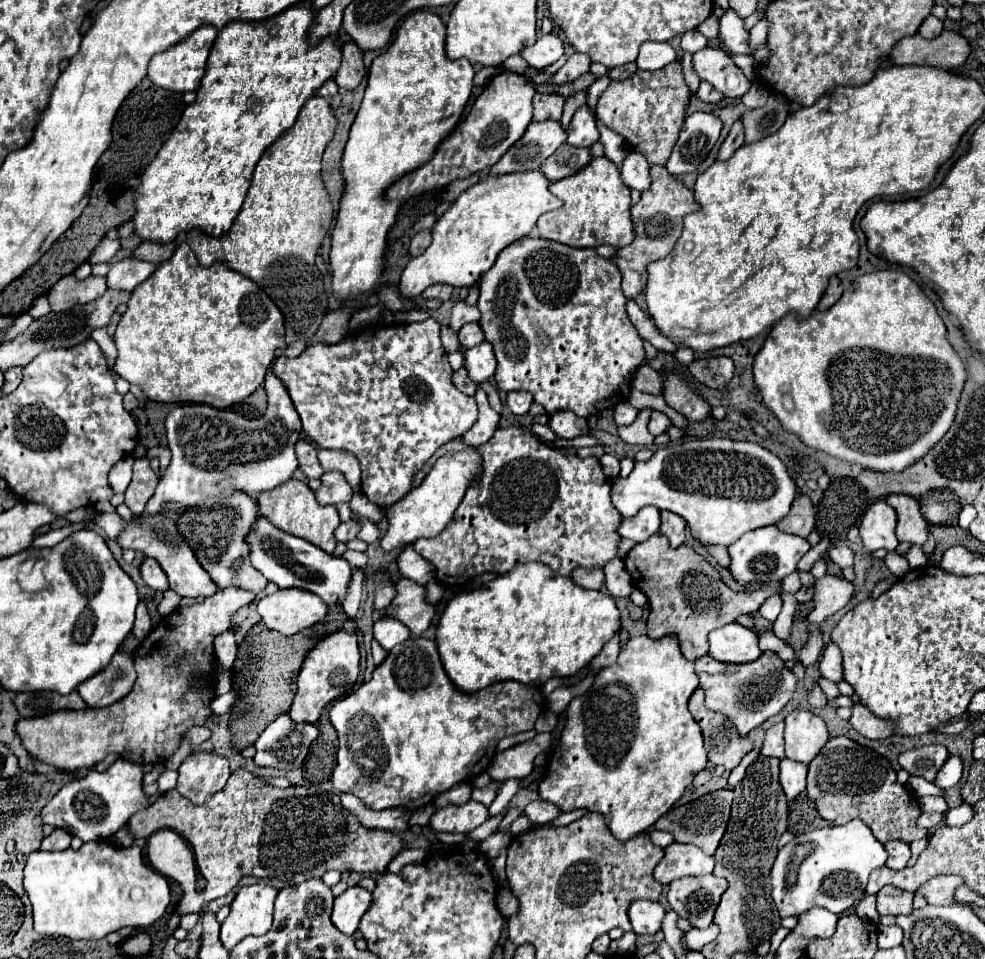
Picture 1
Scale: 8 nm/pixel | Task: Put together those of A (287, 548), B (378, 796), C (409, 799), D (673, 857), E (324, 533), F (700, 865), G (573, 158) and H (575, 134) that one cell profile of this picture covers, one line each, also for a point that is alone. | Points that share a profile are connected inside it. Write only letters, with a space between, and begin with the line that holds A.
A
B C
D F
E
G
H

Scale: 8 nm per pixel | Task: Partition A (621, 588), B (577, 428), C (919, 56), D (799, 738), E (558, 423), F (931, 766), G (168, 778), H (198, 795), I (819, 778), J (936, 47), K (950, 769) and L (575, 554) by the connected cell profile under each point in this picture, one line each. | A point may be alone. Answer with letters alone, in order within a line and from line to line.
A
B E
C J
D
F
G
H
I
K
L

